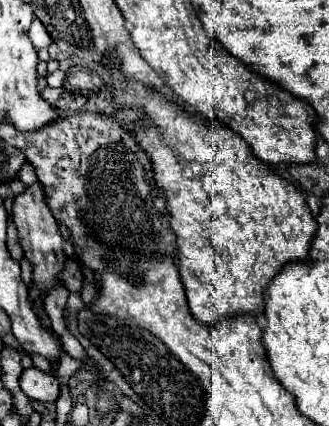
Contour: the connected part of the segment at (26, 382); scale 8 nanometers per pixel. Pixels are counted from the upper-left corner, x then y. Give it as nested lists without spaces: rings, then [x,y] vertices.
[[[35,366],[23,370],[19,386],[31,400],[37,402],[55,402],[59,396],[59,380],[53,374],[45,374]]]

